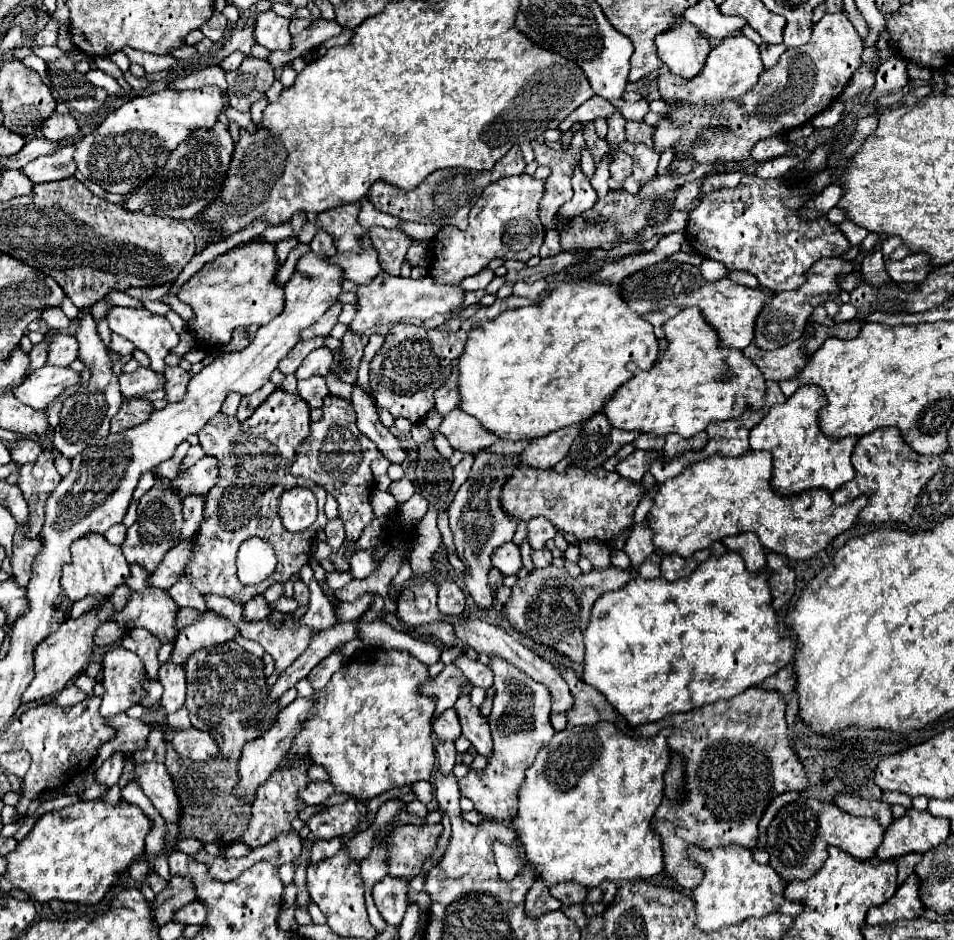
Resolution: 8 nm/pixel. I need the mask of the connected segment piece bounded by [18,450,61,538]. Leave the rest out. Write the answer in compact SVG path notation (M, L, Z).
M43 452L33 464L23 464L19 468L19 488L29 506L29 524L31 530L27 538L33 538L41 532L45 520L45 500L51 496L53 488L61 482L61 476L53 464L53 452Z

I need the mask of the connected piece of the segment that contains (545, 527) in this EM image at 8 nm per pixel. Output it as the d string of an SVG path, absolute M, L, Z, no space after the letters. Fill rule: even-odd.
M539 516L539 518L533 518L533 520L529 520L529 526L527 526L527 538L529 538L529 544L531 544L531 548L533 550L539 550L539 548L543 548L543 544L549 540L549 538L555 538L555 526L549 522L549 520L545 520L543 516Z

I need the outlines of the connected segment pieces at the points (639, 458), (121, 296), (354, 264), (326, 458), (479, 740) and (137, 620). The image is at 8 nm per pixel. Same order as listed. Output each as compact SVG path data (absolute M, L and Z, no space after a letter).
M635 450L631 456L627 456L625 460L621 460L617 464L615 472L619 472L625 478L639 482L643 478L643 474L649 470L649 464L657 458L659 458L659 454L653 450Z
M113 290L109 296L107 296L107 300L113 300L113 306L129 306L129 308L143 308L143 304L139 302L139 300L135 300L135 298L131 298L131 296L127 296L125 292L117 292L117 290Z
M367 248L365 252L343 252L343 254L337 252L331 258L331 262L345 270L343 290L351 292L357 292L359 286L369 284L373 276L385 272L379 262L379 252L375 248Z
M329 394L325 396L321 410L323 418L311 424L309 438L301 444L301 448L297 448L297 458L291 466L291 474L311 478L315 484L333 494L339 502L339 516L345 522L347 538L357 540L363 528L375 518L369 504L373 490L371 462L383 456L381 452L377 452L377 446L373 446L367 436L361 436L359 428L355 426L355 410L349 400Z
M463 692L461 698L455 704L455 710L459 714L459 722L463 728L463 736L473 744L473 748L489 758L493 754L493 740L491 740L491 728L487 724L487 718L479 714L479 708L473 708L469 702L469 694Z
M147 588L143 592L133 592L131 594L131 600L127 602L127 606L115 614L111 620L127 626L127 628L147 628L149 632L153 632L155 636L161 638L161 642L169 642L175 638L175 616L177 616L177 610L179 606L171 600L171 596L165 592L165 590L159 590L159 588Z

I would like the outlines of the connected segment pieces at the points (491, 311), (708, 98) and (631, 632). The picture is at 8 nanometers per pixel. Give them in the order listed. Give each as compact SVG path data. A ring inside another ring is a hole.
M549 284L547 290L535 301L518 296L495 300L491 306L481 308L481 312L475 316L477 322L473 318L471 320L451 318L433 330L427 330L427 328L411 324L411 322L393 324L385 336L381 350L371 360L371 390L373 390L377 408L391 412L393 418L407 418L413 424L419 424L433 410L435 382L443 384L449 380L451 362L457 360L461 356L461 352L465 350L467 332L473 330L481 322L489 322L489 320L497 318L501 312L505 312L509 308L539 304L551 288L553 288L553 284Z
M733 36L725 38L721 44L717 44L705 62L705 68L699 76L691 80L683 80L671 72L661 72L659 76L659 94L669 104L689 104L689 106L703 106L703 108L717 108L721 104L721 98L735 98L743 96L757 84L759 76L763 72L761 62L761 50L755 42L751 42L745 36Z
M727 552L721 558L709 558L707 562L703 562L689 578L685 576L685 578L675 580L675 582L667 582L663 578L653 578L653 580L633 578L633 580L629 580L629 584L625 588L615 590L615 592L605 592L595 602L593 618L585 630L583 682L597 688L609 700L609 704L619 714L623 714L623 718L631 726L641 726L641 724L657 722L669 714L689 712L693 708L699 708L703 704L711 704L717 700L729 700L729 698L741 694L745 688L757 686L767 676L773 676L775 672L785 668L791 660L793 660L793 640L789 640L787 636L779 636L779 620L777 620L777 612L773 608L773 596L769 592L769 568L765 568L763 572L757 572L757 574L749 572L745 568L741 556L737 556L737 552Z

